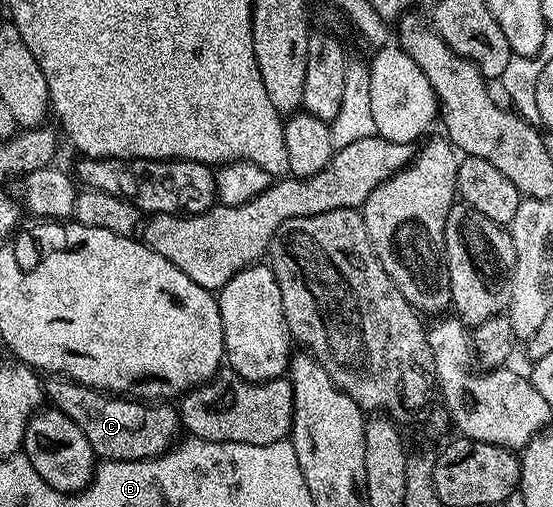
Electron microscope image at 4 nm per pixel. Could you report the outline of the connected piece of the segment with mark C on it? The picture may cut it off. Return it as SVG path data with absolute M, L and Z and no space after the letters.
M48 379L43 382L43 387L47 400L59 413L67 415L80 428L82 435L86 435L90 447L96 452L97 458L105 461L141 461L147 457L160 457L173 448L181 436L180 414L173 406L172 409L168 406L171 404L147 405L143 400L129 399L124 395L116 395L110 399L109 394L99 389L91 389L88 385L79 385L78 382L67 379Z

